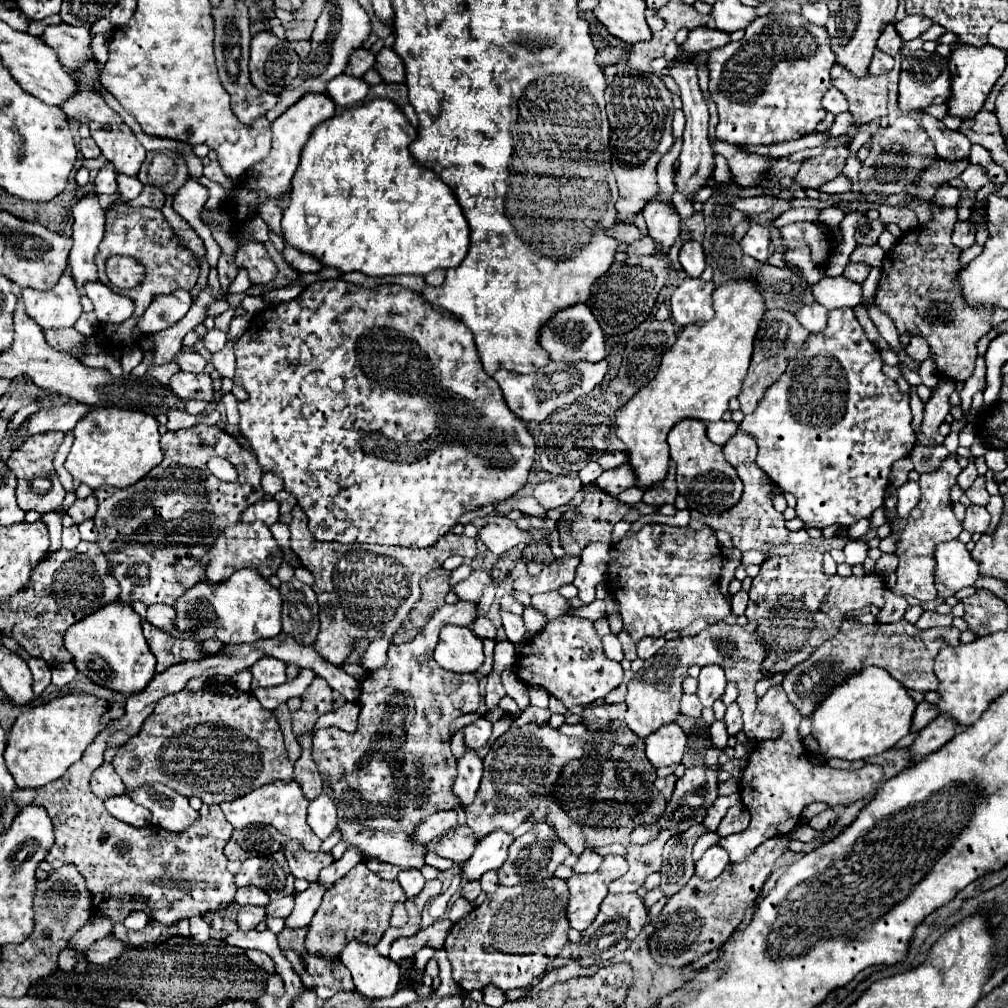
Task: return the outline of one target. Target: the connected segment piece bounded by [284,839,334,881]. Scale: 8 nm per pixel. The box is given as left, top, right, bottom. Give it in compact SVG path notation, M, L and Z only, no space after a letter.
M292 839L284 845L284 853L286 853L292 875L298 879L306 879L306 881L316 881L320 871L334 861L332 853L306 851L304 845L296 839Z

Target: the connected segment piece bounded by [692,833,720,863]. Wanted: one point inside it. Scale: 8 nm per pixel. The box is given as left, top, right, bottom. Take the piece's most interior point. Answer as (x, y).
(707, 840)

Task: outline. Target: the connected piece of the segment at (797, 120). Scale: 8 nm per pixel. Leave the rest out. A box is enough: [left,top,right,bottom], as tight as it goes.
[708,13,836,147]

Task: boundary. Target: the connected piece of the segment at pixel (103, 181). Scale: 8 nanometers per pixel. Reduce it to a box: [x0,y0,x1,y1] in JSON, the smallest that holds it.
[94,161,118,195]

